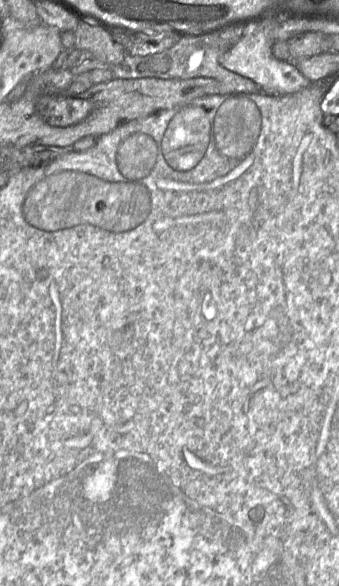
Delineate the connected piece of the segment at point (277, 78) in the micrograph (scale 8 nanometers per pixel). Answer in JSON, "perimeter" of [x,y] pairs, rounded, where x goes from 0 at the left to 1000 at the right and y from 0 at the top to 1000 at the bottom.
{"perimeter":[[[785,32],[726,41],[711,67],[649,97],[649,109],[752,140],[770,157],[829,164],[882,157],[920,140],[879,119],[870,106],[826,104],[805,96],[805,51],[820,39],[823,32]]]}

